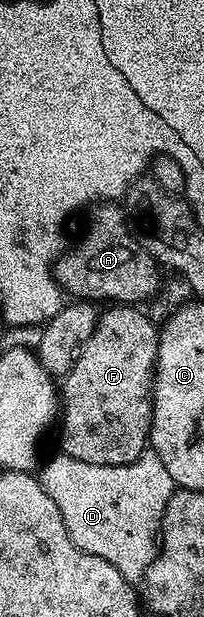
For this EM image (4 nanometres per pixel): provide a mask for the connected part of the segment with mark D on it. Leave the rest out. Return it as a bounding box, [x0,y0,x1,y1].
[39,453,175,584]

